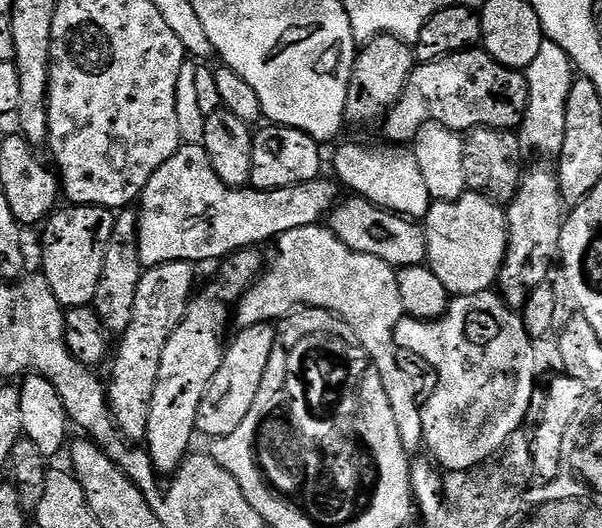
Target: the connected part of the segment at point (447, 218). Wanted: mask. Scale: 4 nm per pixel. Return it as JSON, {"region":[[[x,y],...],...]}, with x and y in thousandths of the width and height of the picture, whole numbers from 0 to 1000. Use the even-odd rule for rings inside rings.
{"region":[[[774,366],[759,377],[736,377],[714,390],[703,417],[706,441],[706,489],[709,504],[736,532],[748,561],[787,559],[811,551],[826,534],[826,517],[839,491],[839,464],[846,439],[839,432],[839,402],[821,379]]]}

